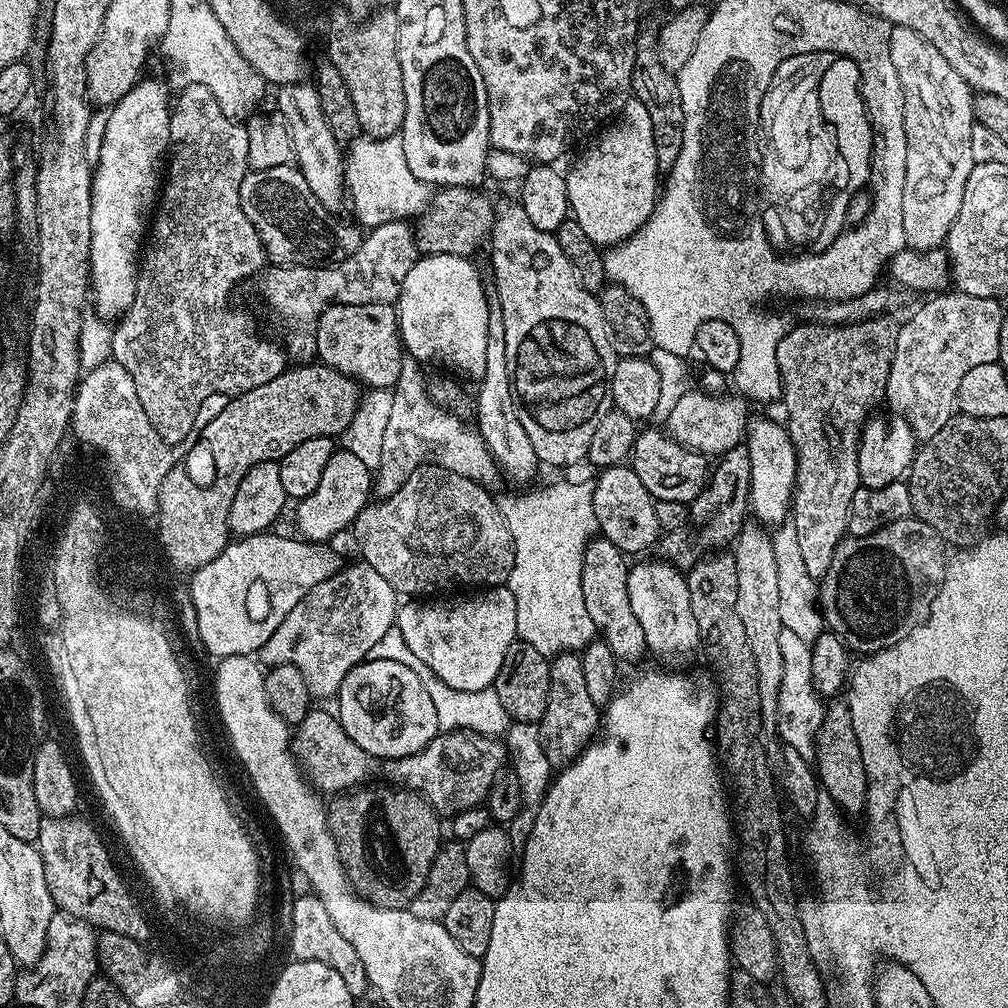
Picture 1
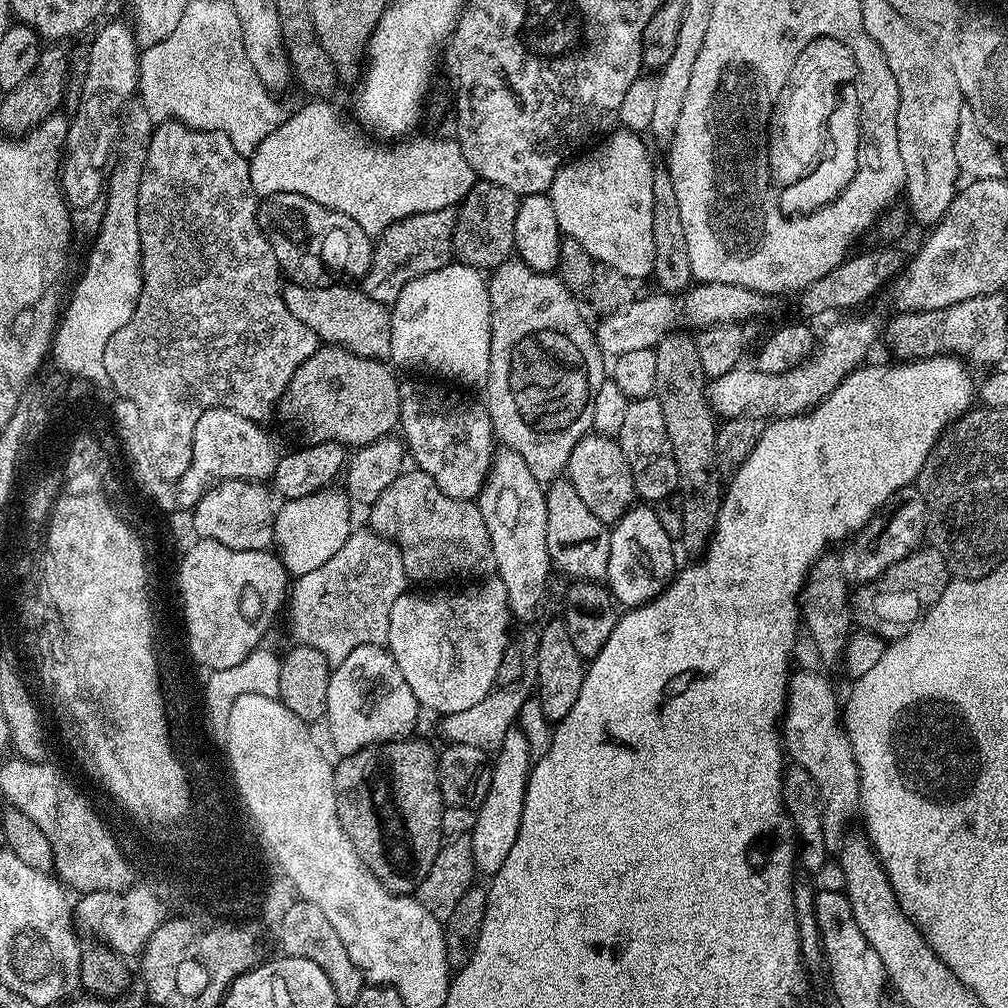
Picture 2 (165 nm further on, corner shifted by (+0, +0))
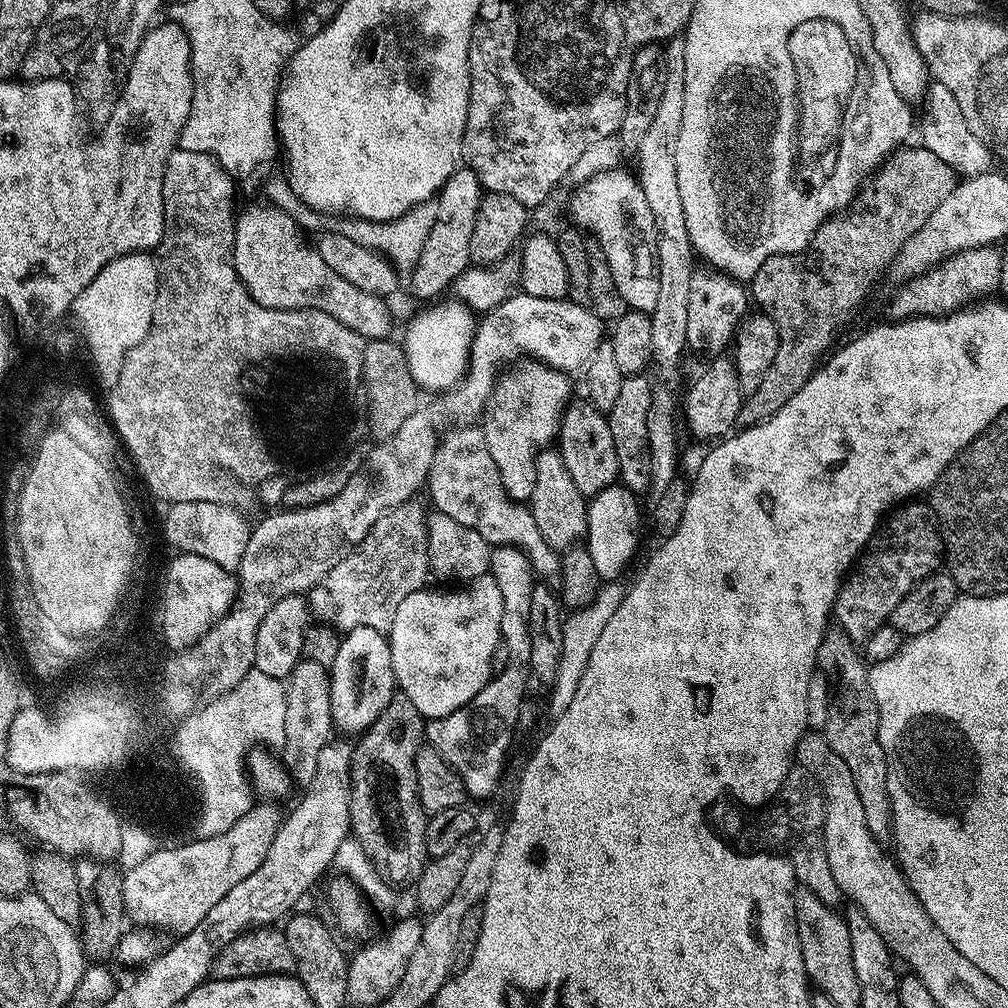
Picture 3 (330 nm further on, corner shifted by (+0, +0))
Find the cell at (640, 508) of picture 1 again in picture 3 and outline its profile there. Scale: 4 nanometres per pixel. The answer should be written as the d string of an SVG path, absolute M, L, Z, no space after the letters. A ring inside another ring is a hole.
M573 399L565 408L560 420L558 451L562 454L562 462L566 462L566 470L570 470L570 478L574 478L574 486L578 486L585 498L597 496L617 483L620 475L618 454L614 454L614 438L610 435L607 415L598 411L587 399Z

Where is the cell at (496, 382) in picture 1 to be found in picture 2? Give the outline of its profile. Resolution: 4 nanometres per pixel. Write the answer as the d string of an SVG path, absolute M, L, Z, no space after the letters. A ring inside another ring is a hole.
M501 447L492 457L492 465L478 503L486 530L490 530L490 546L496 555L495 575L506 586L508 608L517 621L528 620L540 608L544 591L548 588L548 575L554 572L550 550L546 546L545 485L534 474L513 448Z

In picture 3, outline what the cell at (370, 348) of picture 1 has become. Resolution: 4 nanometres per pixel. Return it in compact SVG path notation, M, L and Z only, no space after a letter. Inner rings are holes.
M269 202L262 204L248 204L239 209L236 217L236 233L232 247L232 265L236 277L244 284L244 288L252 295L254 302L263 308L277 308L278 310L294 310L295 308L313 308L330 314L330 318L338 318L344 326L350 326L365 341L383 340L391 337L392 312L388 309L389 301L383 296L375 296L366 290L358 290L354 282L346 282L342 274L334 274L326 262L322 262L319 252L315 247L300 244L304 236L296 225L297 217L286 212Z

